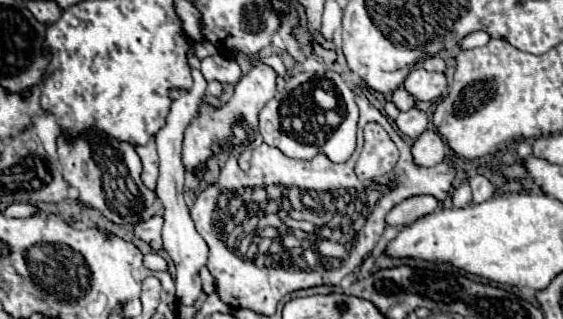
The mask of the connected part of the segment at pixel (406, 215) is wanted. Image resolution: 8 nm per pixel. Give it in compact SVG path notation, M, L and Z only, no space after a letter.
M429 195L409 197L389 211L387 223L393 227L405 227L405 225L411 225L413 221L433 213L437 207L439 207L439 201L435 197L429 197Z

